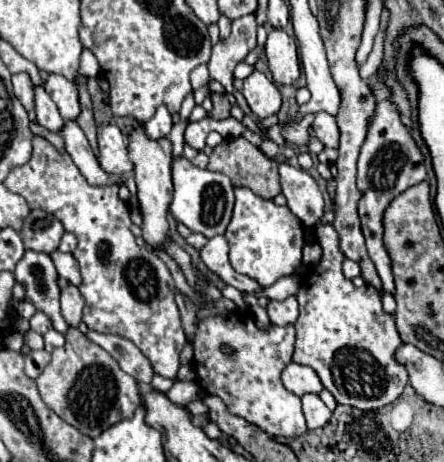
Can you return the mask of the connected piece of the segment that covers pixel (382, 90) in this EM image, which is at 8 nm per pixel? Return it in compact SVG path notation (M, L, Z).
M379 72L371 78L369 88L371 88L377 104L375 104L373 116L369 118L367 138L361 146L361 154L359 154L359 162L357 162L357 188L361 190L359 218L361 218L361 230L363 230L363 236L367 242L367 252L369 252L369 258L373 260L375 270L383 282L383 290L393 294L395 284L393 284L393 274L391 274L391 260L387 256L387 250L383 248L381 218L383 218L387 204L395 196L399 196L399 192L407 190L411 184L425 180L425 164L423 164L423 154L421 154L419 146L415 144L407 126L401 122L401 114L391 98L393 96L391 88L385 84L385 80L381 78Z

